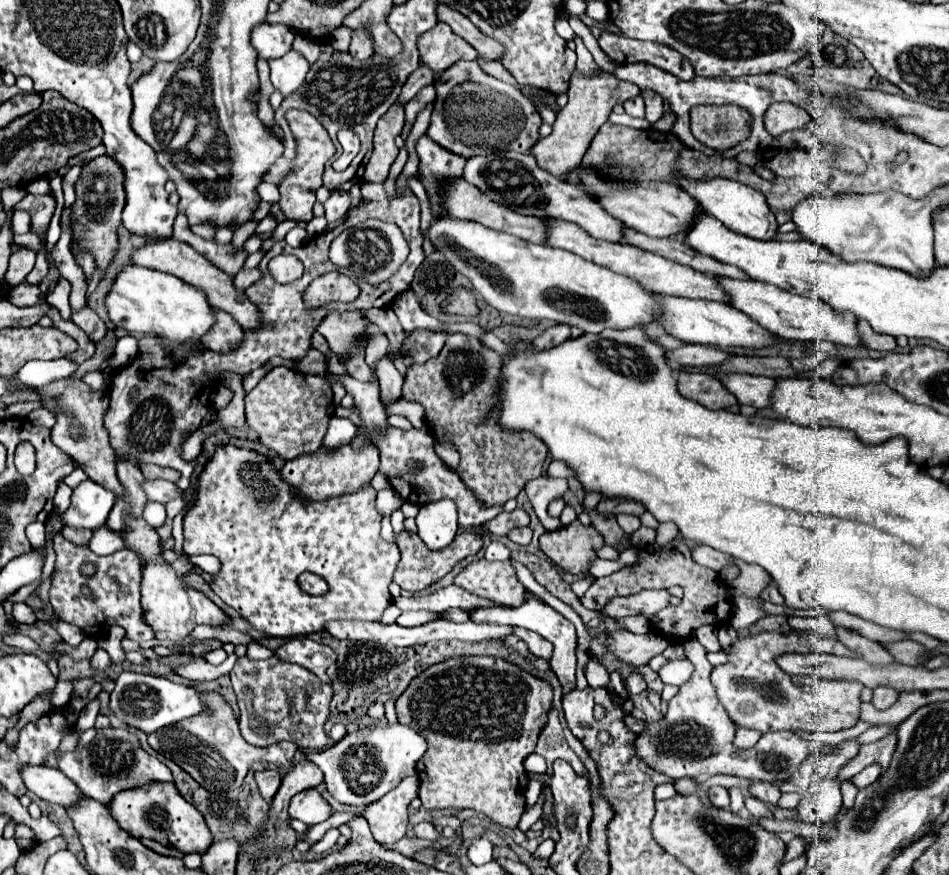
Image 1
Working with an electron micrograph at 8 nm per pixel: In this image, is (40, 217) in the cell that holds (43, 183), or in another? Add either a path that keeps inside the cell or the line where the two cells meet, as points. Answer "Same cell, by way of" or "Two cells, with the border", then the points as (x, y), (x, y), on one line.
Two cells, with the border (28, 194), (47, 195), (49, 193)

